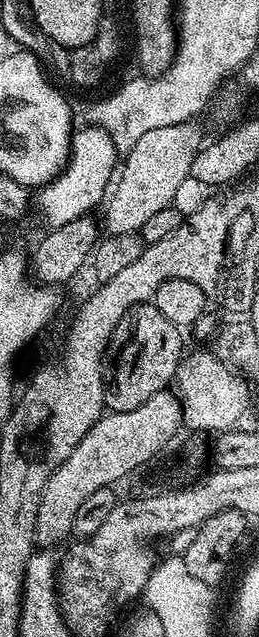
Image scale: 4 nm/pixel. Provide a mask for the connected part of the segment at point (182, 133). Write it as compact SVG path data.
M189 121L172 124L168 128L152 128L152 132L144 132L144 136L140 136L140 140L136 140L136 144L132 144L132 148L125 151L120 173L117 175L116 181L109 191L108 201L105 203L105 206L107 205L106 228L104 226L106 234L138 234L142 225L153 214L160 212L160 208L171 205L170 190L176 189L178 182L187 181L192 168L192 160L204 145L204 137L202 138L201 132L194 125L193 121Z

